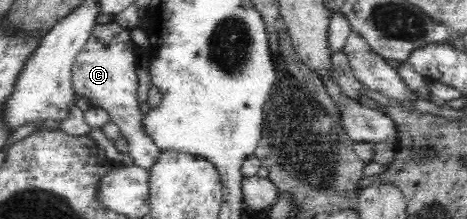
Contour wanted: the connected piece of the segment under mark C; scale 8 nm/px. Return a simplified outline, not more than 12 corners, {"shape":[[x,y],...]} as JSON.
{"shape":[[95,24],[72,65],[75,94],[120,127],[134,165],[162,152],[144,132],[130,30]]}

